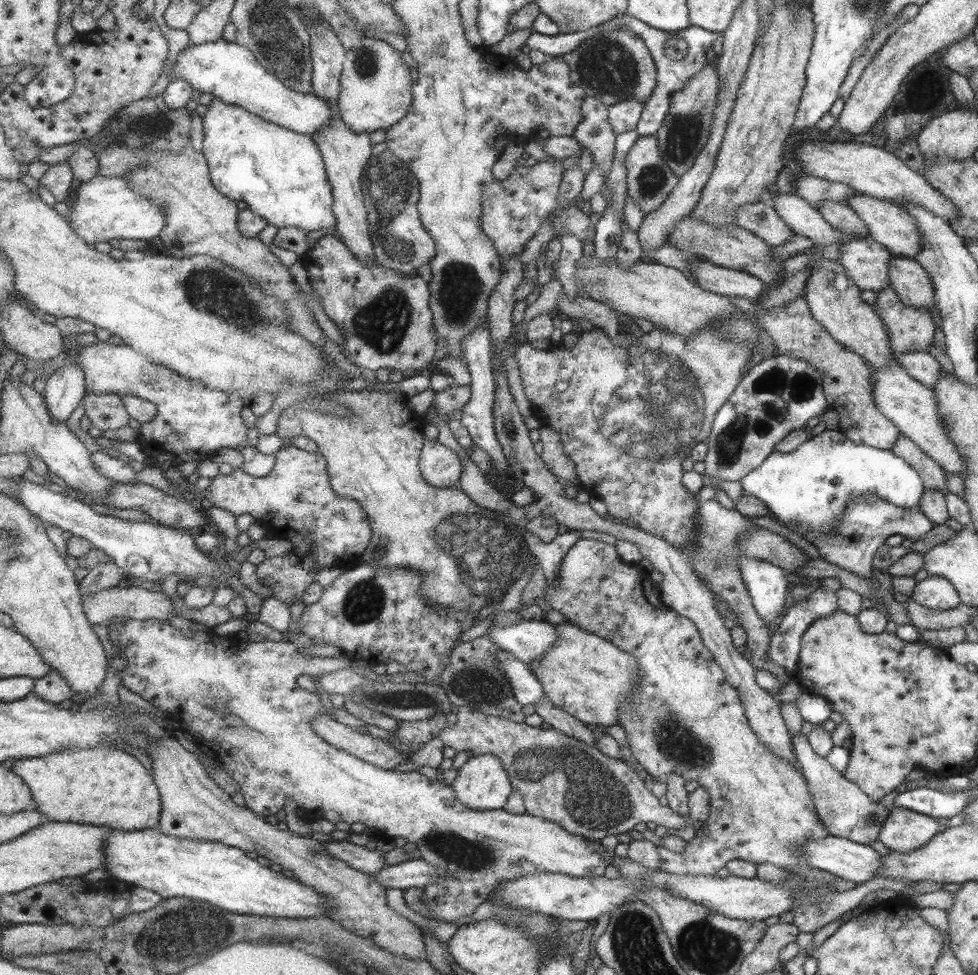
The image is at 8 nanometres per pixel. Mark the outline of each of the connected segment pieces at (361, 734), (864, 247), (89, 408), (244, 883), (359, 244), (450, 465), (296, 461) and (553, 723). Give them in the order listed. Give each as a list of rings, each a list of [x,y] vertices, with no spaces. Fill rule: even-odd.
[[[325,713],[314,718],[316,735],[327,744],[380,769],[391,771],[406,758],[387,740],[373,738],[361,729],[343,725]]]
[[[869,236],[840,244],[837,262],[861,290],[877,292],[889,284],[888,260],[891,254]]]
[[[89,391],[85,395],[83,406],[92,426],[101,431],[117,430],[128,426],[132,419],[122,395],[117,393],[99,394]]]
[[[110,828],[105,872],[117,880],[157,892],[164,899],[203,900],[239,914],[267,918],[316,918],[325,915],[325,898],[289,873],[262,866],[244,850],[210,840],[167,836],[158,828],[123,831]]]
[[[327,103],[331,111],[331,120],[327,126],[314,132],[314,141],[322,153],[325,162],[326,179],[330,183],[333,192],[333,212],[335,217],[334,228],[340,236],[340,241],[366,265],[375,263],[371,242],[367,236],[367,215],[361,196],[361,174],[372,156],[369,133],[356,133],[343,122],[338,106],[335,103]]]
[[[423,440],[423,451],[419,454],[419,473],[427,484],[433,488],[457,487],[461,470],[460,461],[455,453],[439,444],[437,440],[433,440],[433,442]]]
[[[290,446],[282,449],[276,458],[276,466],[269,476],[257,478],[241,468],[229,476],[218,474],[203,496],[236,517],[252,514],[269,535],[291,542],[290,554],[283,558],[267,558],[256,572],[261,585],[274,592],[271,596],[290,605],[302,601],[307,587],[315,583],[313,576],[317,568],[340,567],[358,560],[369,545],[371,524],[358,502],[339,499],[331,491],[326,462],[317,452],[313,454]]]
[[[546,699],[539,700],[534,704],[534,712],[541,716],[542,721],[549,724],[553,730],[595,746],[595,738],[597,737],[595,732],[591,732],[582,722],[563,712],[560,708],[553,706]]]

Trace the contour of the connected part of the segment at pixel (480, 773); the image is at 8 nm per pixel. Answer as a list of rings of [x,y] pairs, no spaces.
[[[483,753],[467,759],[457,770],[450,787],[468,809],[503,809],[512,786],[499,757]]]

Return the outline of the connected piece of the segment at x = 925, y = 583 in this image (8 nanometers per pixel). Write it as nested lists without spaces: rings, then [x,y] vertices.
[[[929,575],[915,583],[910,599],[915,604],[933,610],[952,609],[961,602],[950,581]]]

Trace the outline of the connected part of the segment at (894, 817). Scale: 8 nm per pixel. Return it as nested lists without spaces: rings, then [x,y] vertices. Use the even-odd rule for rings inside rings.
[[[891,807],[876,839],[890,851],[908,853],[929,843],[936,834],[938,824],[930,816],[906,808]]]

